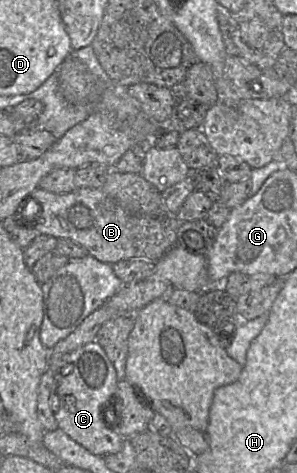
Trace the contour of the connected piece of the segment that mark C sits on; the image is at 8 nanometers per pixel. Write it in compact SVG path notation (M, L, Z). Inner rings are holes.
M93 341L68 353L63 361L61 357L60 370L55 376L58 410L54 417L59 429L96 456L104 457L119 452L125 440L114 429L116 414L113 414L111 403L114 402L116 387L114 366L97 342Z

